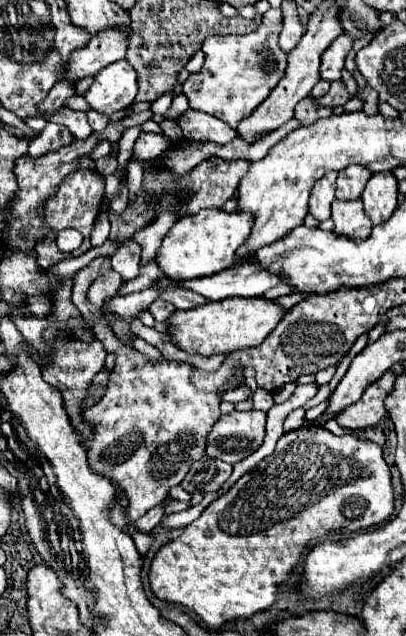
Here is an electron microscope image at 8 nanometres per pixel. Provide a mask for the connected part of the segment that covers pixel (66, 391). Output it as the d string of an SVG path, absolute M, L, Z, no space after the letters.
M100 341L98 343L66 343L66 347L62 347L62 351L58 351L58 355L54 355L54 363L50 363L50 367L46 367L46 371L42 371L44 381L54 385L62 393L66 411L68 411L74 427L86 439L94 437L94 427L82 419L82 401L86 399L86 391L88 391L94 375L104 369L106 355L108 353L106 353L106 349L104 349L104 345Z

